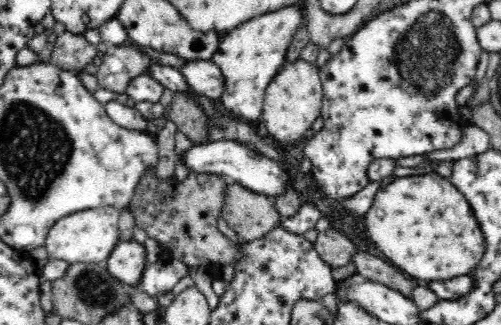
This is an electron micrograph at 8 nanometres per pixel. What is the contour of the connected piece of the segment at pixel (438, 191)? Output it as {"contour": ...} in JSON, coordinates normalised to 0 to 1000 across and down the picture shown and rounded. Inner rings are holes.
{"contour":[[[872,529],[792,545],[752,591],[729,658],[743,745],[824,862],[888,868],[938,846],[968,782],[968,735],[944,643],[896,554]]]}

